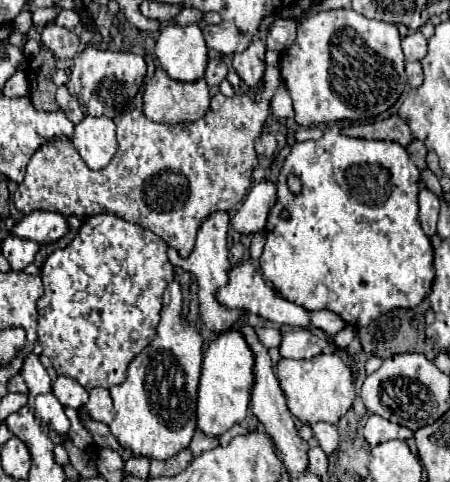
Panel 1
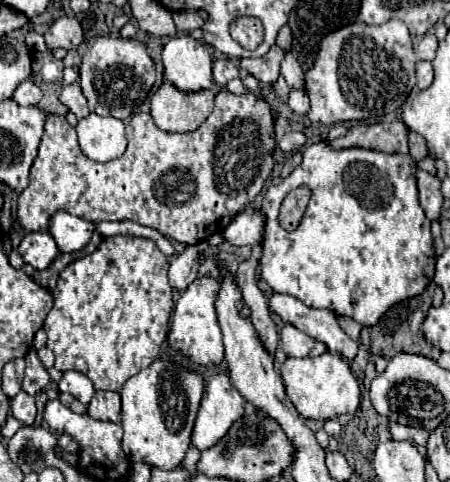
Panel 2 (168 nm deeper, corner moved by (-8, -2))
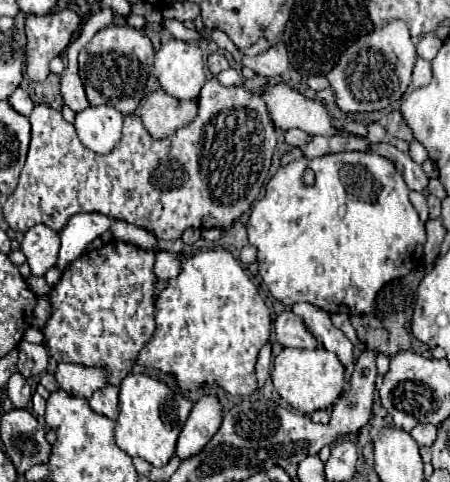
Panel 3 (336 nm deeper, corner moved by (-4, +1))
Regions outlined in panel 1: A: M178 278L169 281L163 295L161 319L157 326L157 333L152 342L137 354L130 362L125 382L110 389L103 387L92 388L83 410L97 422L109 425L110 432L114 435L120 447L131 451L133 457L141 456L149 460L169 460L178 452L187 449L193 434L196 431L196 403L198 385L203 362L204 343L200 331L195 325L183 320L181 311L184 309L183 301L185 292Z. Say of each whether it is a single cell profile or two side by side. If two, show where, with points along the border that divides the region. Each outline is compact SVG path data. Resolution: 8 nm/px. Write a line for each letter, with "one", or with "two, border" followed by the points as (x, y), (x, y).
A: two, border (109, 389), (112, 400), (111, 405), (114, 408), (114, 415), (109, 425)

